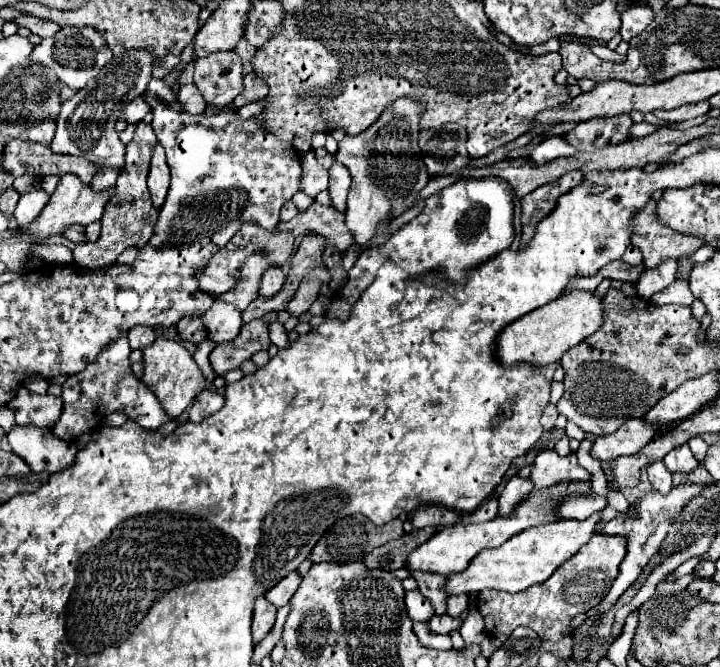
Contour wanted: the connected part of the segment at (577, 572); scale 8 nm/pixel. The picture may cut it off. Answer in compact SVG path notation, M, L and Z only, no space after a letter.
M594 534L588 544L580 548L576 558L564 562L544 584L532 586L518 594L498 592L498 590L482 590L478 594L478 612L484 618L486 634L490 638L508 638L512 630L518 626L528 626L536 630L544 640L558 642L566 634L570 634L568 626L574 616L586 614L594 608L604 594L608 594L612 580L618 574L620 562L626 554L626 538Z

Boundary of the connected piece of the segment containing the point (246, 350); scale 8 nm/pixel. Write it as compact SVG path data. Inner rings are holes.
M252 320L242 326L240 336L236 336L232 342L218 344L210 354L214 374L222 376L238 368L242 362L250 360L256 352L268 350L268 346L272 344L268 338L268 324L270 322L264 320Z

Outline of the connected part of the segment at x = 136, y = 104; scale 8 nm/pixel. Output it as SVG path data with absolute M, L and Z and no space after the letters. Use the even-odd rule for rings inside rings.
M140 96L140 98L134 98L134 100L122 110L122 114L120 114L118 120L124 120L124 122L128 122L128 124L138 124L148 110L150 110L150 106L144 102L144 96Z

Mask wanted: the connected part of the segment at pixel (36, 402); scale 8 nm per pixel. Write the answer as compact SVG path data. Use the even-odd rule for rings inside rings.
M20 386L16 396L8 402L8 408L16 414L16 424L20 426L54 426L62 406L60 398L50 394L32 394L24 386Z

